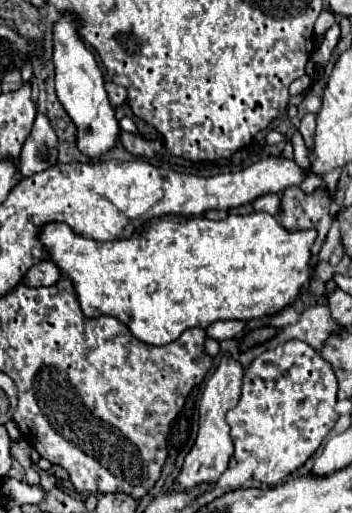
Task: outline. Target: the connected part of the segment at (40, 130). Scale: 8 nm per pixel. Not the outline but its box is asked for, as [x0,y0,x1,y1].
[19,114,57,176]

